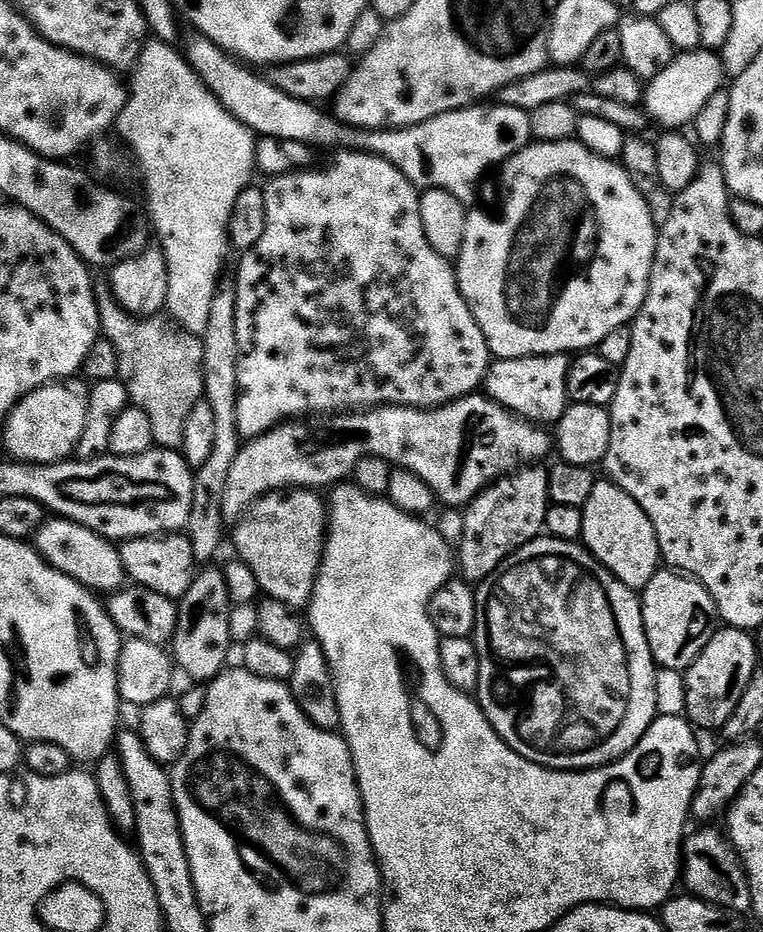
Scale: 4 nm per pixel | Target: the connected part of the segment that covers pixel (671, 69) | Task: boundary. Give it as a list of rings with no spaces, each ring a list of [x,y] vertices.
[[[701,46],[693,52],[682,52],[673,55],[670,66],[666,66],[662,74],[647,81],[642,107],[655,123],[657,120],[661,124],[661,129],[684,130],[687,124],[688,127],[695,125],[698,114],[702,114],[702,106],[725,87],[724,80],[724,62],[715,51]]]

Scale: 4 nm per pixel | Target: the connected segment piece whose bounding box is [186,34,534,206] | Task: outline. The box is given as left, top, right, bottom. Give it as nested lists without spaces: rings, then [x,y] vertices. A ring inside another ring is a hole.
[[[199,34],[193,35],[193,40],[188,44],[186,59],[189,66],[200,75],[200,81],[209,88],[222,102],[230,114],[234,114],[251,132],[255,132],[257,137],[282,138],[290,142],[302,142],[309,146],[320,148],[332,148],[331,150],[347,150],[349,152],[369,152],[375,156],[385,156],[411,184],[417,189],[427,190],[437,188],[446,190],[454,194],[466,206],[472,206],[476,200],[476,187],[480,184],[480,179],[491,170],[495,164],[503,165],[511,156],[517,156],[523,148],[527,148],[533,143],[532,117],[527,112],[511,108],[499,102],[493,103],[493,108],[488,106],[473,106],[470,108],[459,108],[453,112],[442,114],[438,118],[430,118],[418,126],[409,128],[392,128],[389,130],[369,130],[367,128],[351,128],[343,120],[337,120],[335,115],[323,112],[323,107],[315,104],[307,104],[298,98],[290,98],[290,94],[282,94],[278,86],[274,86],[263,75],[255,76],[251,67],[245,66],[235,56],[228,55],[224,49],[219,48],[213,40]]]

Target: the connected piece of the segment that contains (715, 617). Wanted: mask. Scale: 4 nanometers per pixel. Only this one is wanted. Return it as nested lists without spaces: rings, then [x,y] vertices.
[[[661,570],[642,590],[642,614],[646,626],[646,638],[650,642],[652,657],[661,669],[687,673],[694,661],[710,646],[714,634],[721,627],[720,611],[714,598],[697,580],[675,570]]]

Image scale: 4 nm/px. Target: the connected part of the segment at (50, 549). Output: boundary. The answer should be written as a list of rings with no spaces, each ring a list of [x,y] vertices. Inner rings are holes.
[[[47,519],[36,532],[34,547],[47,564],[52,564],[62,574],[74,578],[93,593],[115,594],[125,587],[126,573],[119,547],[94,530],[75,524],[73,520]]]

